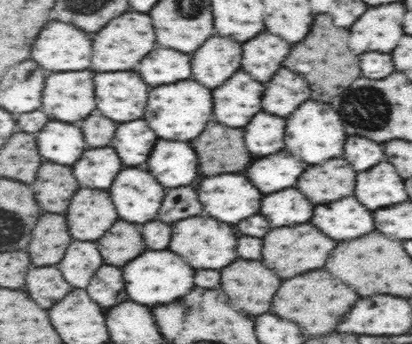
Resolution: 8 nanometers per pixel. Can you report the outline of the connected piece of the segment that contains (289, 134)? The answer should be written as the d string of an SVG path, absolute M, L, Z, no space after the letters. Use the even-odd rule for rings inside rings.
M308 100L302 106L298 106L298 110L286 120L286 138L284 140L286 140L286 148L296 158L300 158L308 164L322 164L326 160L342 156L346 132L344 132L344 124L342 124L338 112L330 104Z

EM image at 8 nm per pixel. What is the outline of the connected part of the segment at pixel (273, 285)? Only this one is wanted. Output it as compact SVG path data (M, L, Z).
M236 260L232 266L226 266L222 274L222 288L244 314L260 316L270 312L270 302L280 288L282 280L266 268L260 260Z

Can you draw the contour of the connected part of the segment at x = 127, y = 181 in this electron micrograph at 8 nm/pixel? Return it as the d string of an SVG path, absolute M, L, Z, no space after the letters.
M124 168L110 186L110 196L122 220L150 222L156 220L166 192L150 172Z

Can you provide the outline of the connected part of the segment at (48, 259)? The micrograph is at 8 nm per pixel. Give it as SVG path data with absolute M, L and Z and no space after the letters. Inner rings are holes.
M42 214L32 232L28 252L36 266L54 266L64 258L70 242L66 218L62 214Z

